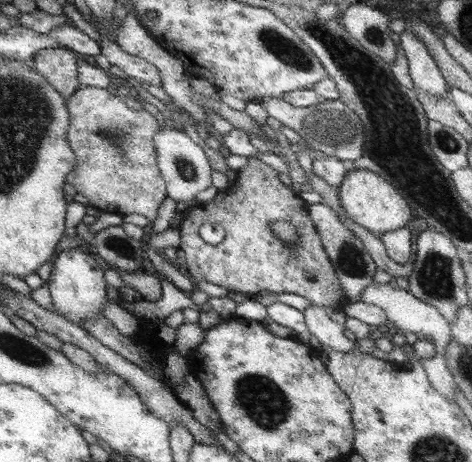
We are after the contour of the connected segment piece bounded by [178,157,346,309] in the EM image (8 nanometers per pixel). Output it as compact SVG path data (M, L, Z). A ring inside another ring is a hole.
M248 157L248 163L238 171L236 185L224 191L222 202L217 204L213 199L207 204L198 203L193 208L184 211L178 229L181 236L178 248L185 252L186 274L192 280L206 280L212 282L212 284L220 285L230 292L243 292L248 295L261 293L262 290L273 293L290 292L290 294L304 296L312 304L318 306L329 306L334 307L334 309L344 308L345 306L345 288L342 287L336 268L333 266L333 261L325 250L321 235L317 233L316 223L310 218L309 208L306 208L302 198L298 198L290 188L286 188L280 182L275 169L272 170L269 165L266 165L257 157ZM276 220L290 222L296 228L298 241L292 247L288 247L272 231L270 222L276 222ZM205 222L216 222L224 228L226 235L221 243L210 245L202 240L198 230Z

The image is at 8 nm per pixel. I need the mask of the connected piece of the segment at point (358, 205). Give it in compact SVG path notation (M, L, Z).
M349 167L342 184L336 190L340 205L342 205L342 209L344 209L348 218L376 235L380 236L406 227L406 224L412 218L411 206L406 204L408 200L397 191L397 187L393 183L374 171Z

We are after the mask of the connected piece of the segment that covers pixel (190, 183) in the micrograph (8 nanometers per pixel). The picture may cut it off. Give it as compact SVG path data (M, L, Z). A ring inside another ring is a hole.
M166 124L162 125L162 130L158 131L155 138L156 153L159 155L161 174L169 183L169 195L172 200L178 202L189 202L196 198L198 192L206 190L212 184L212 170L208 164L206 154L202 152L202 147L195 141L192 131L180 131Z

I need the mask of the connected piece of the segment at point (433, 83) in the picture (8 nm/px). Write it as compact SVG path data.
M404 30L400 36L414 86L432 96L447 96L448 80L436 65L428 47L418 38L418 34L414 34L412 30Z

